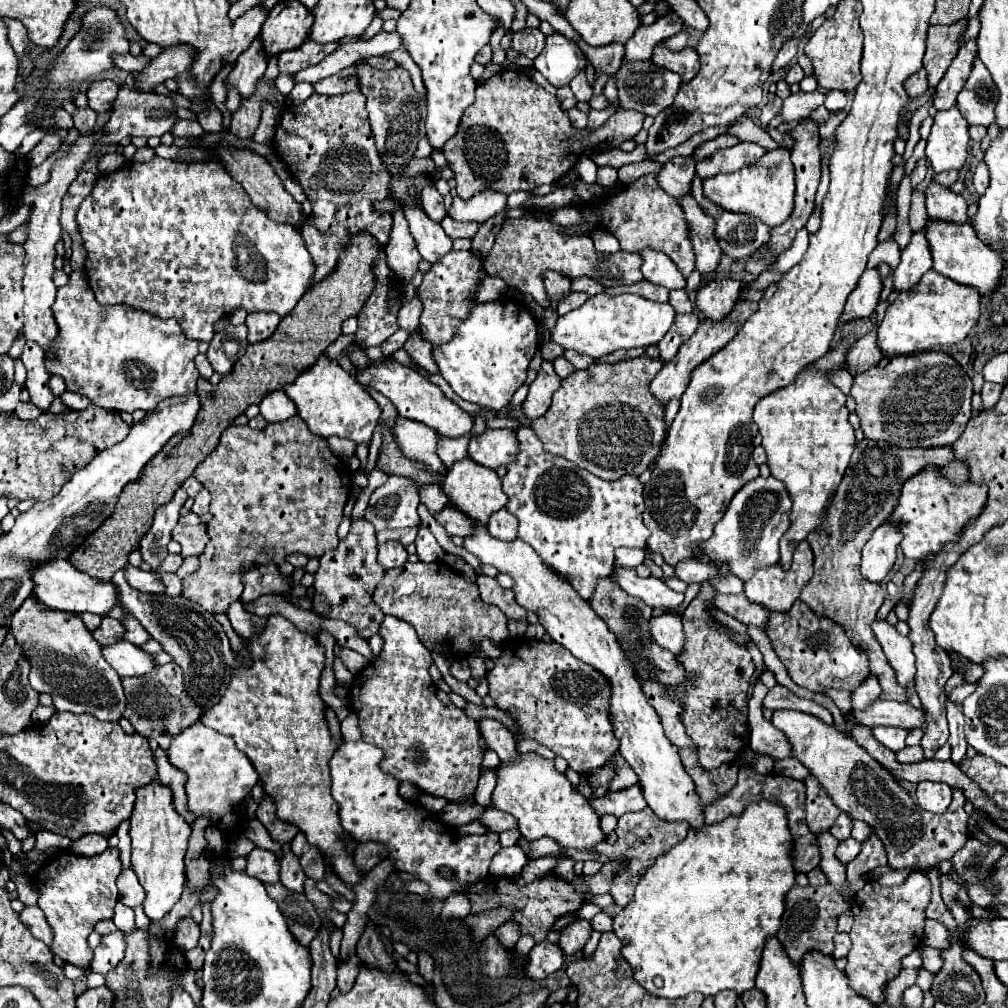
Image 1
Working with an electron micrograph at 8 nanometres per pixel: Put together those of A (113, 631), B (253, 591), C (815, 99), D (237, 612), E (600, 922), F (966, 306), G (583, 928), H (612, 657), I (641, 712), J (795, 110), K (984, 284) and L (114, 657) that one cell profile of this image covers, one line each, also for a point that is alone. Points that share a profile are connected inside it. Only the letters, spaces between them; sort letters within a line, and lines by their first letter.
A
B
C J
D
E
F
G
H I
K
L

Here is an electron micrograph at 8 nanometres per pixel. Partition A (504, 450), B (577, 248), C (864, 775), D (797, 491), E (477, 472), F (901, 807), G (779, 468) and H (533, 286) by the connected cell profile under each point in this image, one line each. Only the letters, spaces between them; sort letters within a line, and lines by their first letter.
A
B H
C F
D G
E

